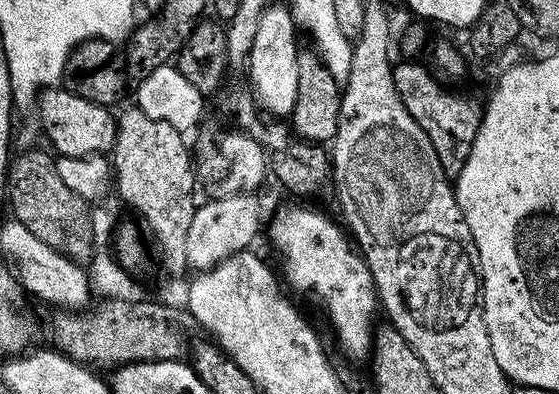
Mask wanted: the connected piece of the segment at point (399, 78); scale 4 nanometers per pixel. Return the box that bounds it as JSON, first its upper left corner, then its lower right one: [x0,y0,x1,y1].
[392,60,484,180]

